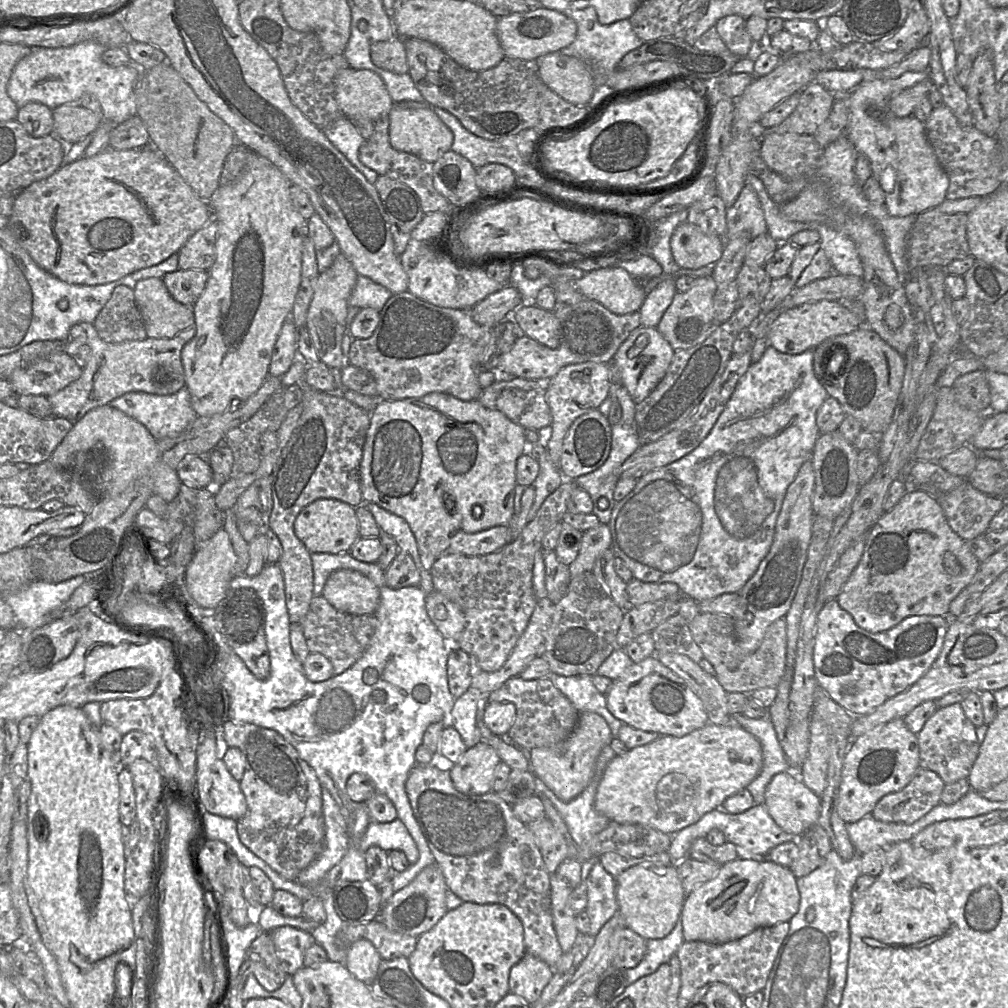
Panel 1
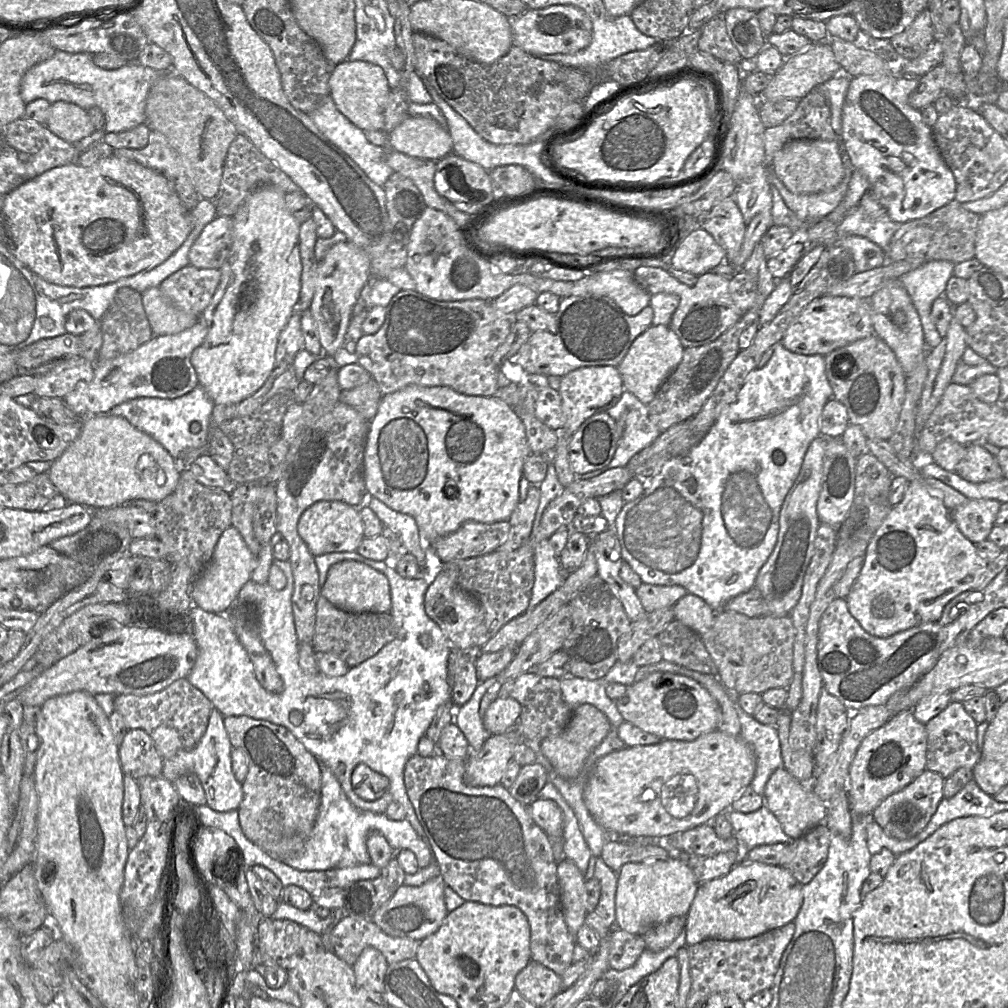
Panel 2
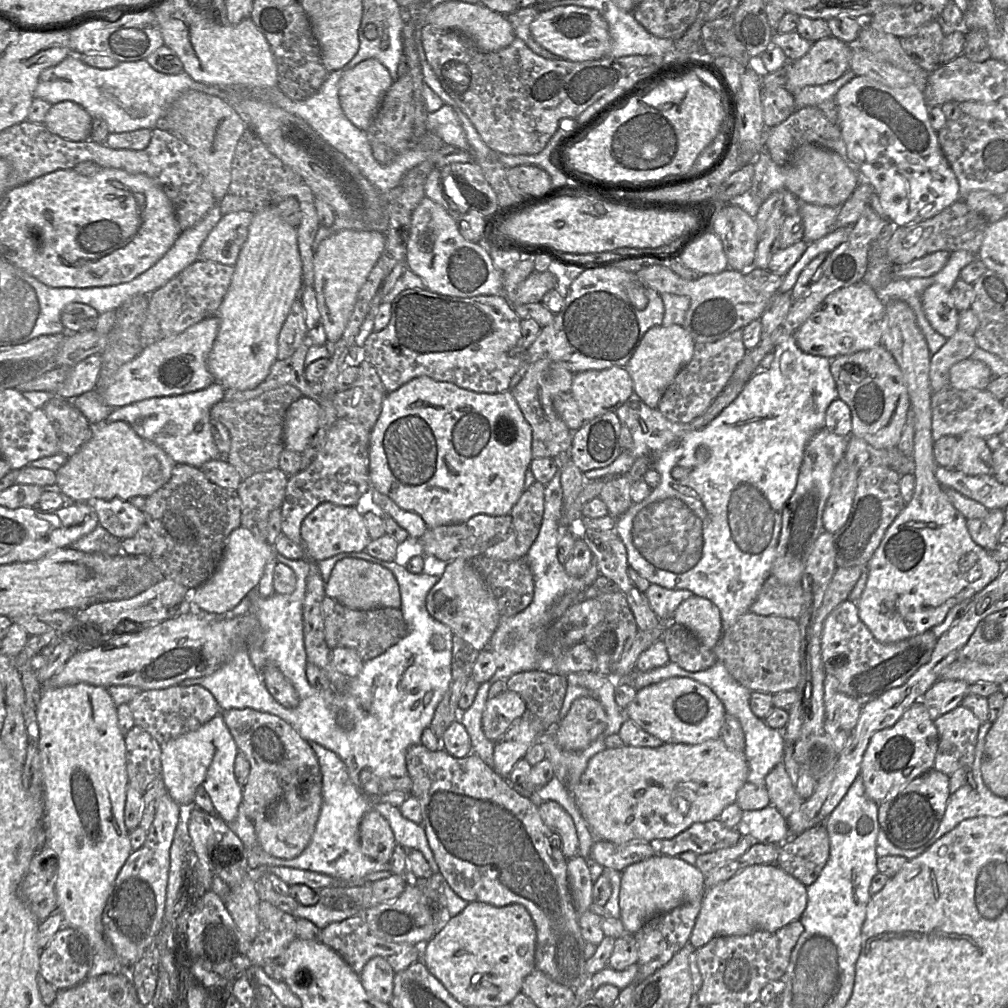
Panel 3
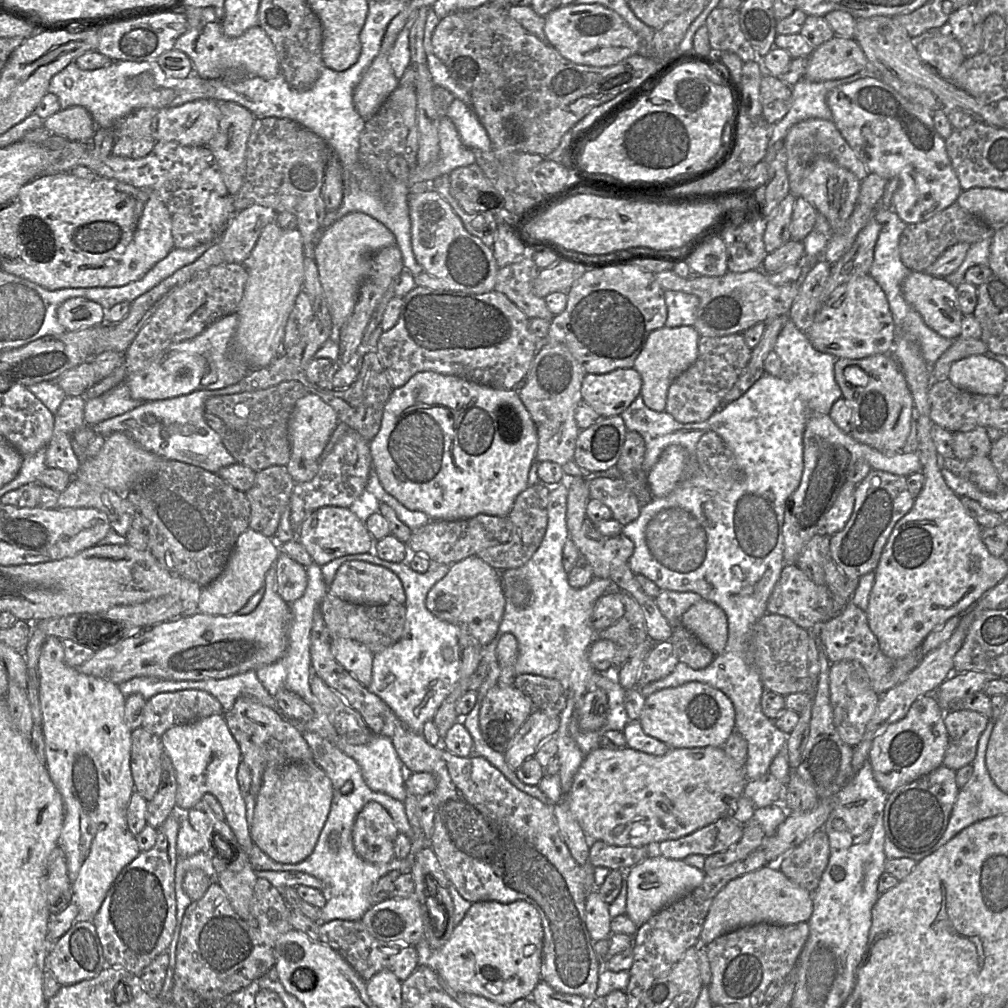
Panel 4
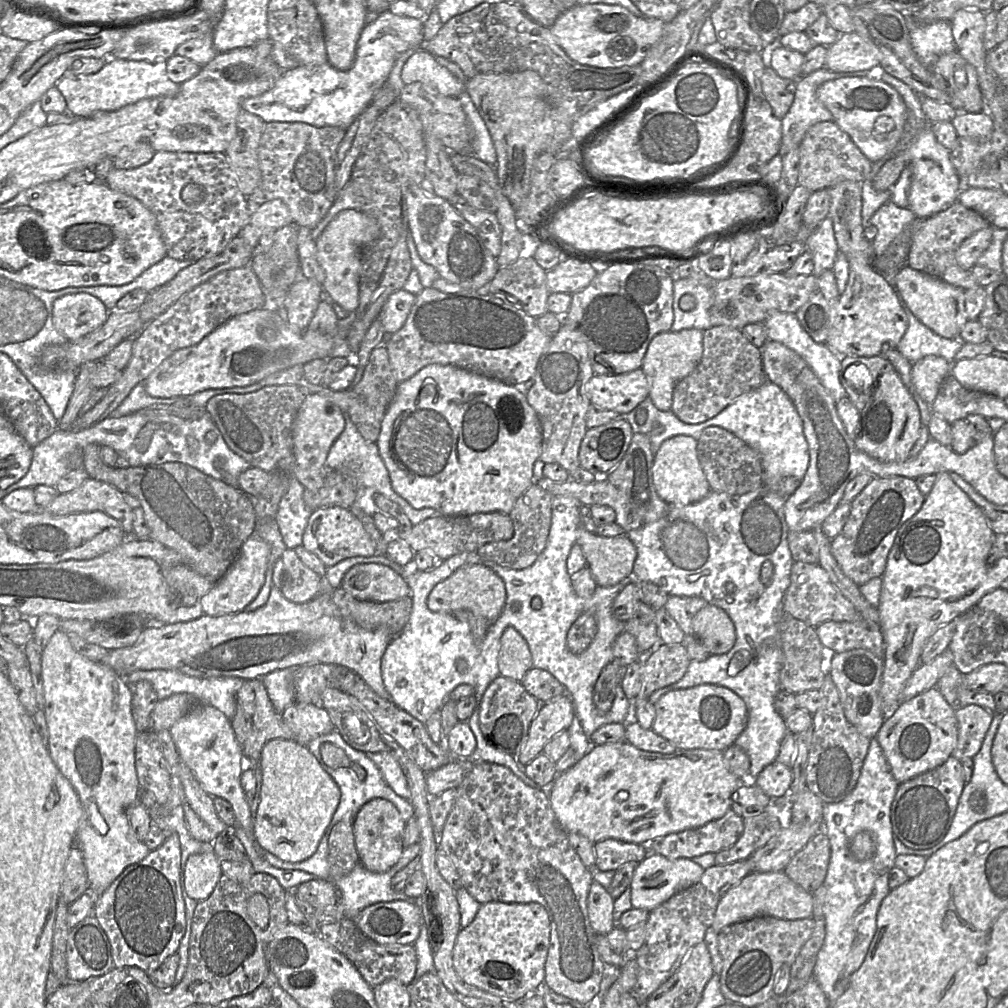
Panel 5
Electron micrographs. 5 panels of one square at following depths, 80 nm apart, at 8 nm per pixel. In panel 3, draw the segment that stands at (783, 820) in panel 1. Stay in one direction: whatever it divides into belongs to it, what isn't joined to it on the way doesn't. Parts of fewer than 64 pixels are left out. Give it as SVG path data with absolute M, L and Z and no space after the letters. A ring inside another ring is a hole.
M782 761L767 774L764 787L768 793L770 805L776 808L785 819L803 802L796 793Z

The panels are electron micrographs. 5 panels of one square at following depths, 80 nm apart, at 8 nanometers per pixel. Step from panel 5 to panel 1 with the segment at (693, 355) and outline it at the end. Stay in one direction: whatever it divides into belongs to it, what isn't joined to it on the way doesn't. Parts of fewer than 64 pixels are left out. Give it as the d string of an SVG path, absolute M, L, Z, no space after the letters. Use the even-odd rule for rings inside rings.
M638 327L618 348L611 363L617 369L622 385L638 404L645 400L666 375L675 351L654 327Z

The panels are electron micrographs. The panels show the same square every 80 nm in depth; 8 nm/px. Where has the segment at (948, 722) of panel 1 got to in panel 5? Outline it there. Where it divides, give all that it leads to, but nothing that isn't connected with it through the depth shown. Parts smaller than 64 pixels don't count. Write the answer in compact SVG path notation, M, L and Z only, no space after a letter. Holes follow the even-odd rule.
M975 704L955 712L958 722L958 740L951 756L962 761L964 758L973 758L981 749L993 720L993 713Z

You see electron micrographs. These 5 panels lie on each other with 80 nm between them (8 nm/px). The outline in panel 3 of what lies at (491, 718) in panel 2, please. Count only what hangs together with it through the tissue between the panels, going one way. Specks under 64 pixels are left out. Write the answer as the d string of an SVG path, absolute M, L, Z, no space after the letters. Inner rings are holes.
M505 690L486 701L482 713L482 729L492 742L498 741L512 723L527 712L524 700L516 692Z

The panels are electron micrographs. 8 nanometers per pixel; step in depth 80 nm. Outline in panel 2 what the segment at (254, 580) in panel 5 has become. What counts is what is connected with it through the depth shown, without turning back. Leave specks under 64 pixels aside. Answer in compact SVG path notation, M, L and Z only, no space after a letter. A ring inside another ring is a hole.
M228 527L219 537L211 561L191 586L193 604L208 612L225 612L233 604L244 584L251 580L256 565L257 557L249 549L238 529Z

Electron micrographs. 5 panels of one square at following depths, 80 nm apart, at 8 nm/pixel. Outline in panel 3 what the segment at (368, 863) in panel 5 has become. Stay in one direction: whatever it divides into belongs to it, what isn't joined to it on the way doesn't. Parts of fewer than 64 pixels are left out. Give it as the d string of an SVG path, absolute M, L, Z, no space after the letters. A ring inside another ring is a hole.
M376 810L363 815L359 825L362 852L371 859L388 863L396 844L389 822Z

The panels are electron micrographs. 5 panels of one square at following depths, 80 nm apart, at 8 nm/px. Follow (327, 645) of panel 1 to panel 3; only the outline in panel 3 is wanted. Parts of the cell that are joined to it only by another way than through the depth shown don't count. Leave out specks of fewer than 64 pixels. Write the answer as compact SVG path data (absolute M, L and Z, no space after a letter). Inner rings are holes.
M325 596L321 605L321 613L328 647L331 650L337 647L352 648L364 662L381 655L408 633L407 624L400 608L354 610L329 596Z

